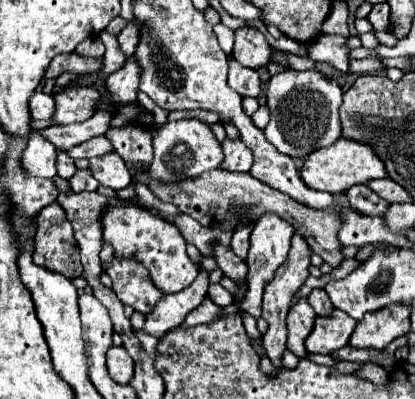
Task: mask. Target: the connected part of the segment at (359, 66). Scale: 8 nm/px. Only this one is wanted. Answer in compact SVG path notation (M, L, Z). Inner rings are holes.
M351 60L349 68L355 74L373 74L373 72L385 70L385 66L383 66L381 60Z

